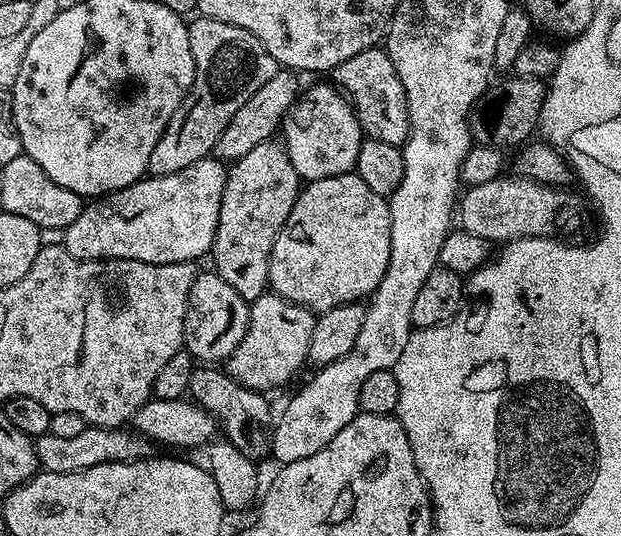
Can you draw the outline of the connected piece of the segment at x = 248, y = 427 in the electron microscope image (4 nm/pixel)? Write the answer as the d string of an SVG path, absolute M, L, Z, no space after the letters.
M201 364L194 369L191 376L188 397L212 416L220 433L222 430L225 433L222 435L231 444L235 444L235 448L239 448L243 456L257 460L264 450L266 453L271 442L267 433L271 426L271 418L269 422L269 402L265 399L268 397L262 391L239 384L228 372L216 365Z

